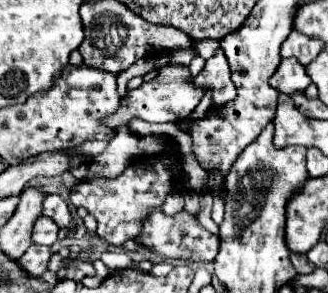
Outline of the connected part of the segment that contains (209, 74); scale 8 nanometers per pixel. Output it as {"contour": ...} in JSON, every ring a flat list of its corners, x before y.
{"contour":[[217,49,217,53,205,61,203,71,193,81,199,87,213,89,213,107,223,107,227,101,237,97,235,85,231,81,229,63,227,63,223,49]]}

